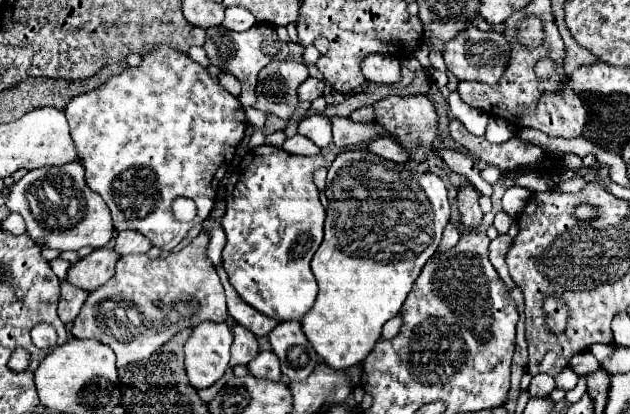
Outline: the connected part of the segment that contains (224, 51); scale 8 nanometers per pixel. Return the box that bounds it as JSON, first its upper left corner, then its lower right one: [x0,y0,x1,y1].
[203,22,289,108]

